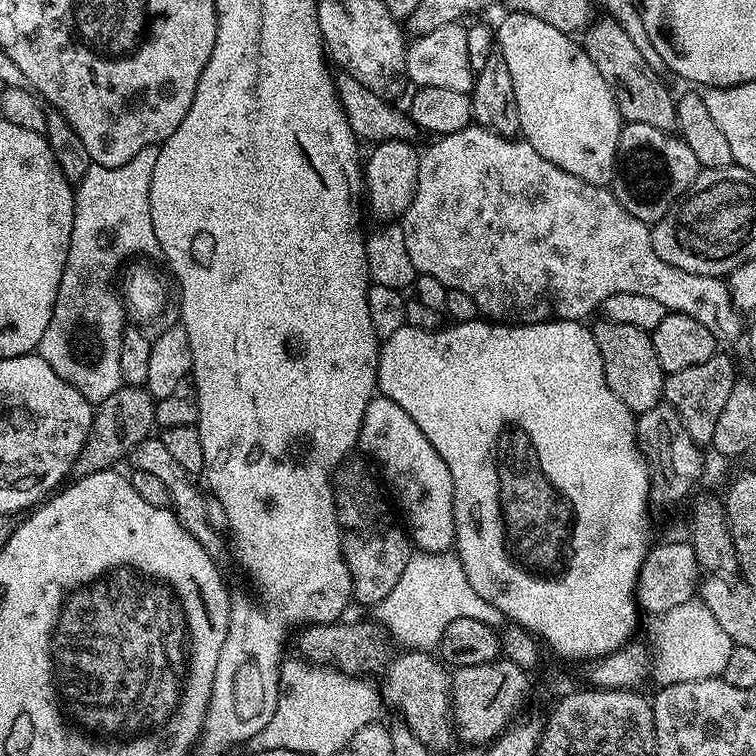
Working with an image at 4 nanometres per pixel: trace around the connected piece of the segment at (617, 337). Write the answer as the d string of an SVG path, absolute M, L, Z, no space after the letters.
M603 318L591 325L592 337L600 351L602 366L606 374L606 386L628 407L633 414L646 414L656 403L664 400L664 382L666 373L660 365L658 354L654 350L651 335L638 326L622 326Z

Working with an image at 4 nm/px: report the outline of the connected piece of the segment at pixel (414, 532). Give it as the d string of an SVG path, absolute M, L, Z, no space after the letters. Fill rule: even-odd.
M377 394L366 406L358 448L365 452L365 457L373 456L380 463L379 475L382 480L384 475L383 483L392 487L404 511L403 519L413 545L421 552L448 552L456 542L454 486L446 462L442 462L426 434L418 430L418 422L398 402Z

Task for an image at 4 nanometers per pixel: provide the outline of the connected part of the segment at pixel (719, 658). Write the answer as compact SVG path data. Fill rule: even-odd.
M693 598L682 602L682 606L673 606L672 609L666 610L660 617L660 629L656 632L656 637L653 638L652 642L656 646L656 652L654 648L654 657L652 659L652 667L650 669L651 675L656 676L657 685L663 686L666 684L677 684L678 682L698 682L699 680L715 680L723 677L724 671L726 670L726 661L730 658L730 650L733 648L733 642L730 638L730 634L726 634L726 630L722 630L722 626L718 626L718 618L714 618L714 614L710 614L710 610L705 604L702 603L698 598Z

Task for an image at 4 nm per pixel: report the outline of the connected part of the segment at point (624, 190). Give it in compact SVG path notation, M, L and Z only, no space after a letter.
M625 123L616 147L616 171L612 174L610 191L625 210L634 214L634 218L651 226L657 224L687 193L701 170L698 158L694 158L690 146L686 146L679 135L663 132L654 126Z

